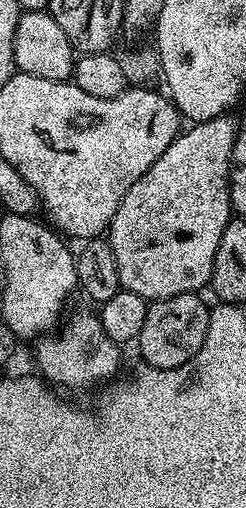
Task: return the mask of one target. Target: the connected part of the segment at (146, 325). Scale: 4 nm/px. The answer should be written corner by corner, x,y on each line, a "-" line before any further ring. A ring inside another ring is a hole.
184,293
168,297
162,301
154,301
150,304
147,311
147,320
143,322
143,331
137,336
136,348
141,348
141,357
145,360
144,364
151,369
174,369
183,367
197,354
199,347
203,347
203,339
207,339
207,327
209,326
210,306
205,305
201,295
197,293

